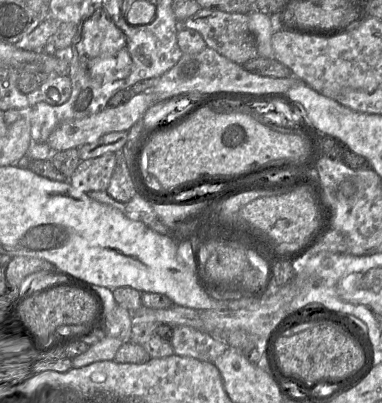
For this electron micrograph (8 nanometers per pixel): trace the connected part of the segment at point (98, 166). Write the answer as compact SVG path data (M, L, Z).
M115 153L82 160L67 180L75 189L84 193L106 191L117 163L118 155Z

